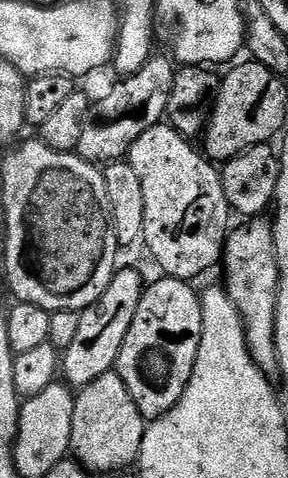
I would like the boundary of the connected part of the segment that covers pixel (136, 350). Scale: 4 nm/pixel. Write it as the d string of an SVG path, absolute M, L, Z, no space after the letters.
M160 277L157 283L149 282L140 297L138 313L134 313L134 321L130 321L130 333L126 333L126 341L122 341L122 353L118 353L114 370L126 381L134 405L138 405L138 413L146 421L165 415L182 397L194 373L194 361L202 341L202 305L197 288L192 287L195 286L191 282L167 277Z

